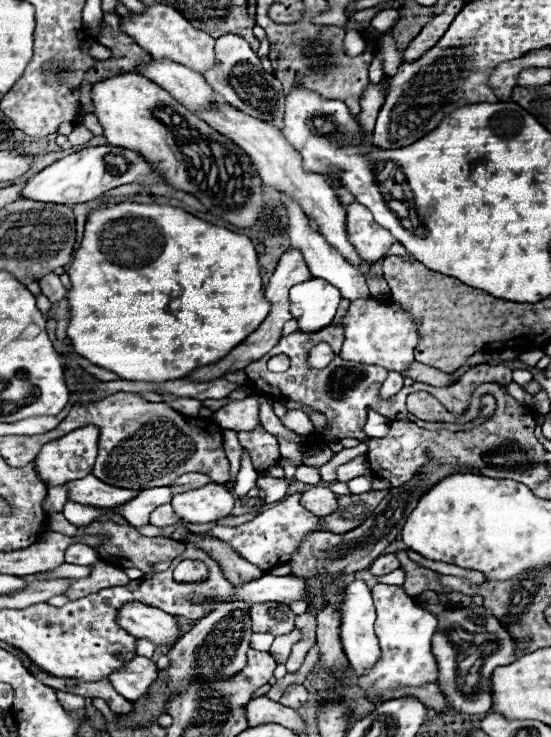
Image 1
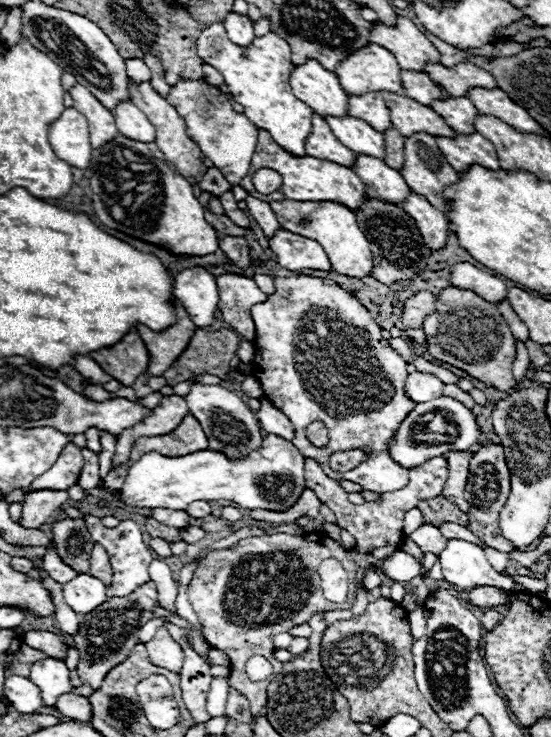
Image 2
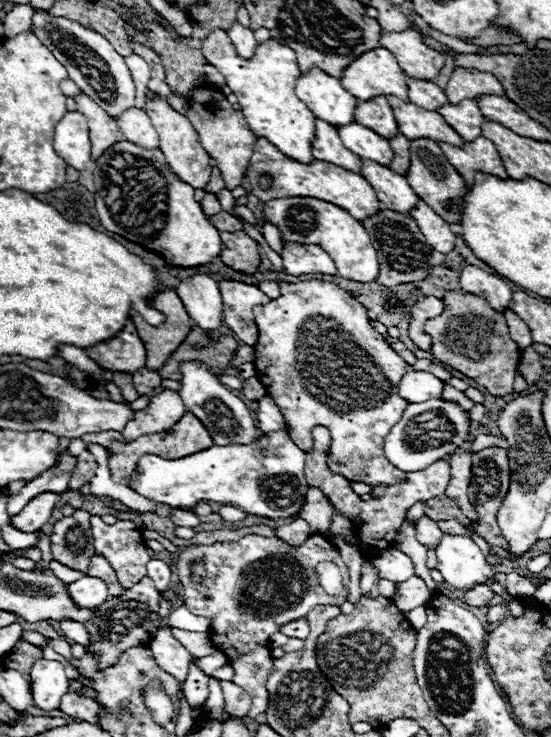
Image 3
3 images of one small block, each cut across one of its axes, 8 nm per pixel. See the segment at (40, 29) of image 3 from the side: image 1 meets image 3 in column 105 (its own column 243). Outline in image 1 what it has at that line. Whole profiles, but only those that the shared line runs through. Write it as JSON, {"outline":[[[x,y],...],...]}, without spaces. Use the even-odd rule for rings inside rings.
{"outline":[[[230,32],[216,40],[214,52],[216,52],[216,64],[204,72],[204,78],[214,88],[214,92],[220,94],[224,102],[234,104],[236,108],[248,112],[250,116],[266,120],[276,128],[282,128],[282,118],[284,118],[282,84],[272,74],[268,72],[264,74],[264,70],[260,68],[260,58],[252,52],[248,42],[242,40],[242,36]]]}

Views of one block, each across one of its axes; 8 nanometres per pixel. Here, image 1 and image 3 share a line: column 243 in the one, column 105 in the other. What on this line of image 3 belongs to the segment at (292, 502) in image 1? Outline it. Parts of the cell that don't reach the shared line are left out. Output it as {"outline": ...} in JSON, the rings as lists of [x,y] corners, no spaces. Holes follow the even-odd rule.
{"outline":[[[90,516],[90,528],[92,528],[92,536],[94,536],[94,548],[96,552],[104,554],[106,560],[112,564],[114,572],[116,572],[116,578],[120,580],[120,584],[124,584],[124,588],[132,588],[136,582],[140,582],[144,576],[146,576],[146,564],[148,560],[152,558],[146,544],[144,544],[144,538],[142,538],[142,532],[138,530],[138,526],[130,520],[118,520],[116,524],[108,526],[102,522],[100,516]]]}

